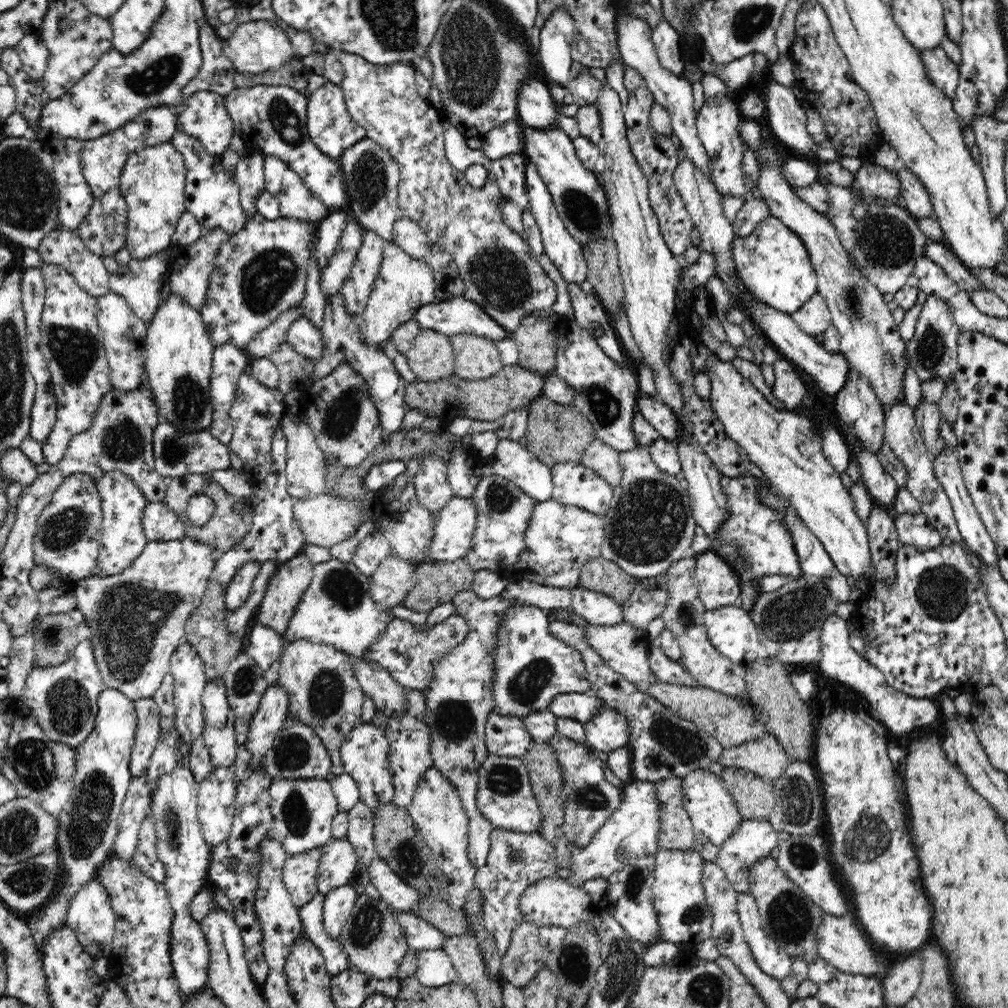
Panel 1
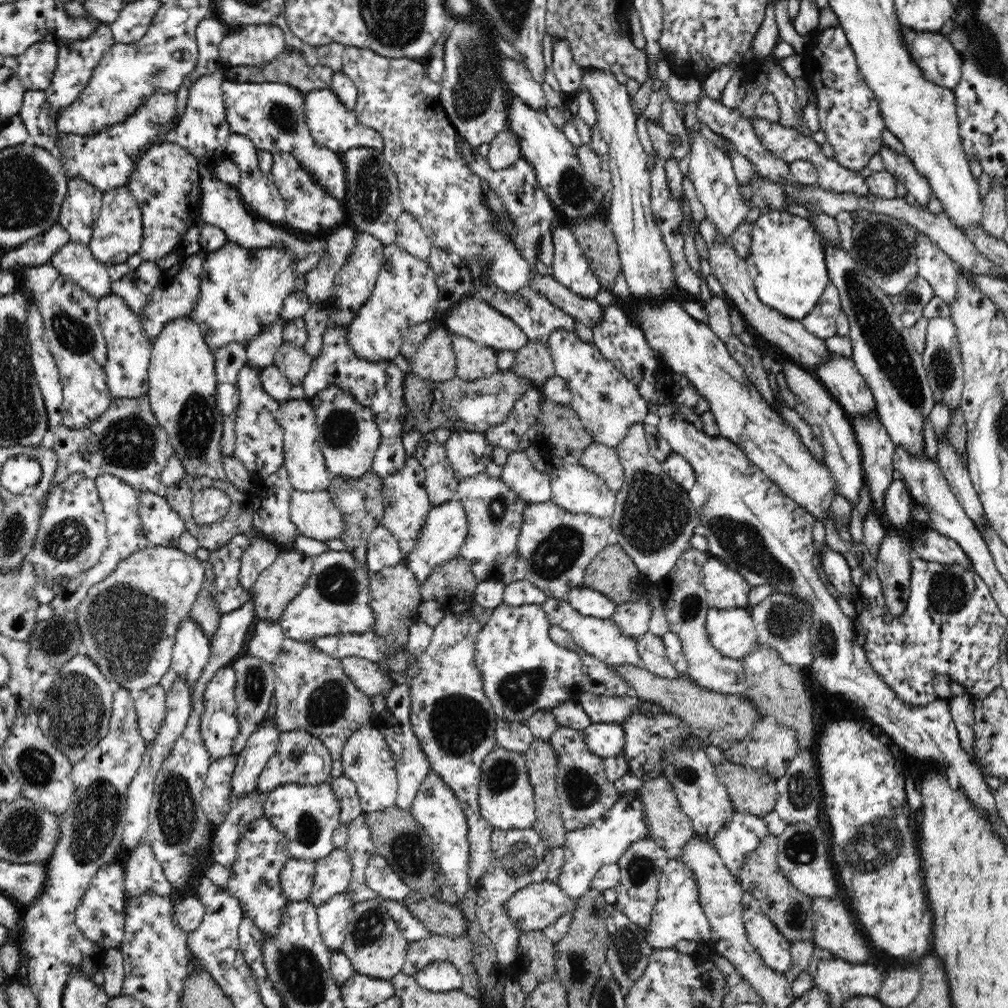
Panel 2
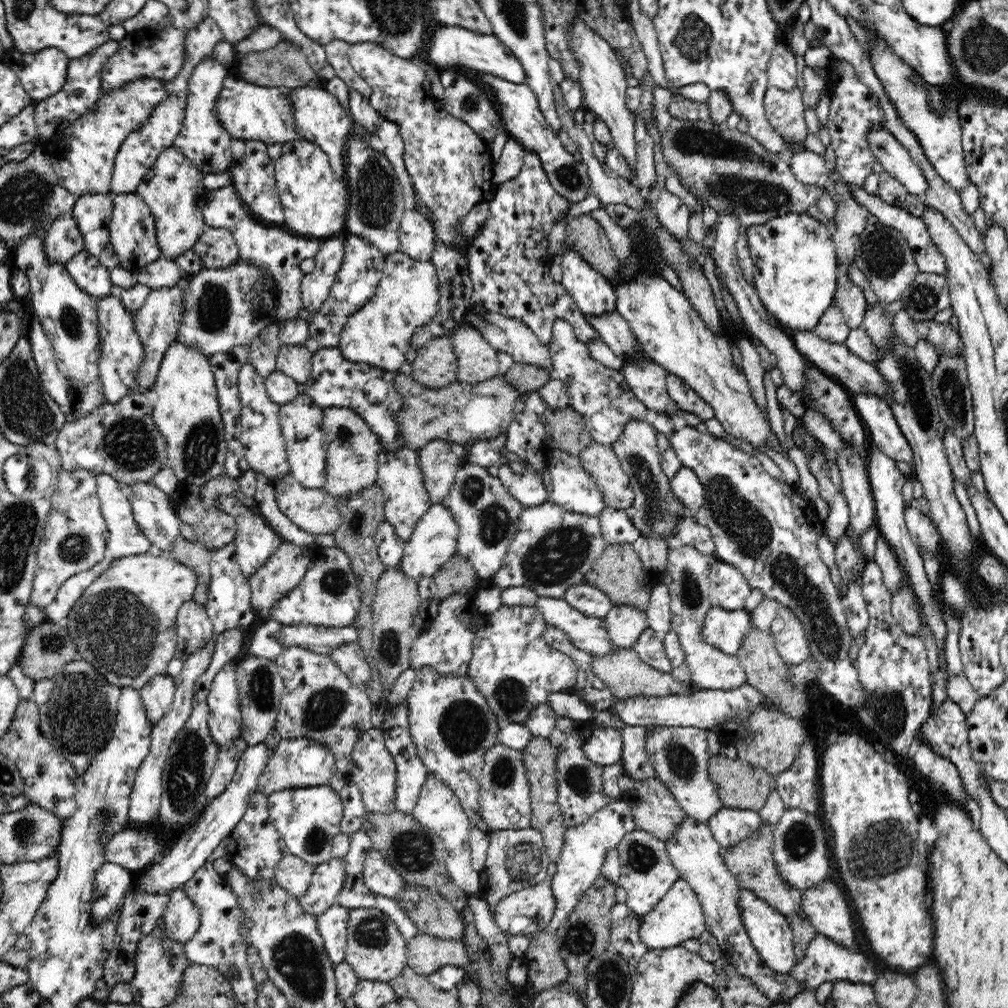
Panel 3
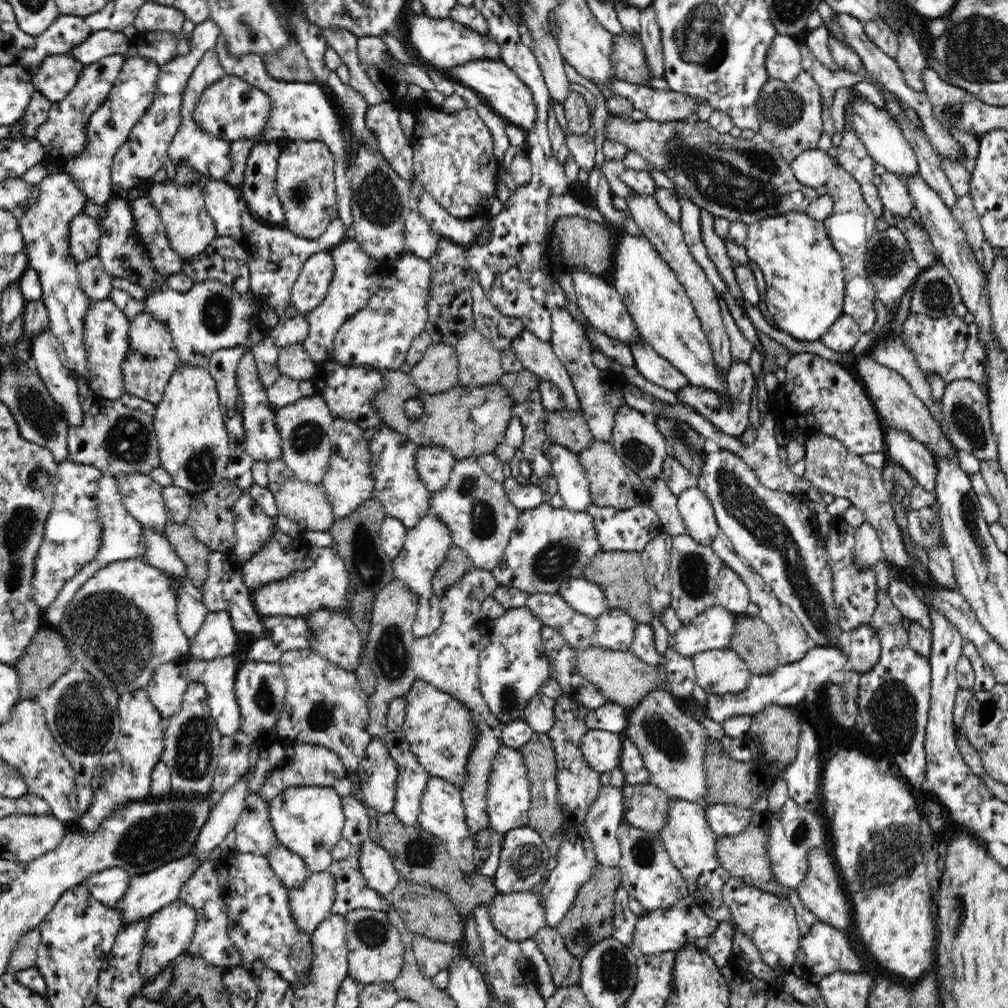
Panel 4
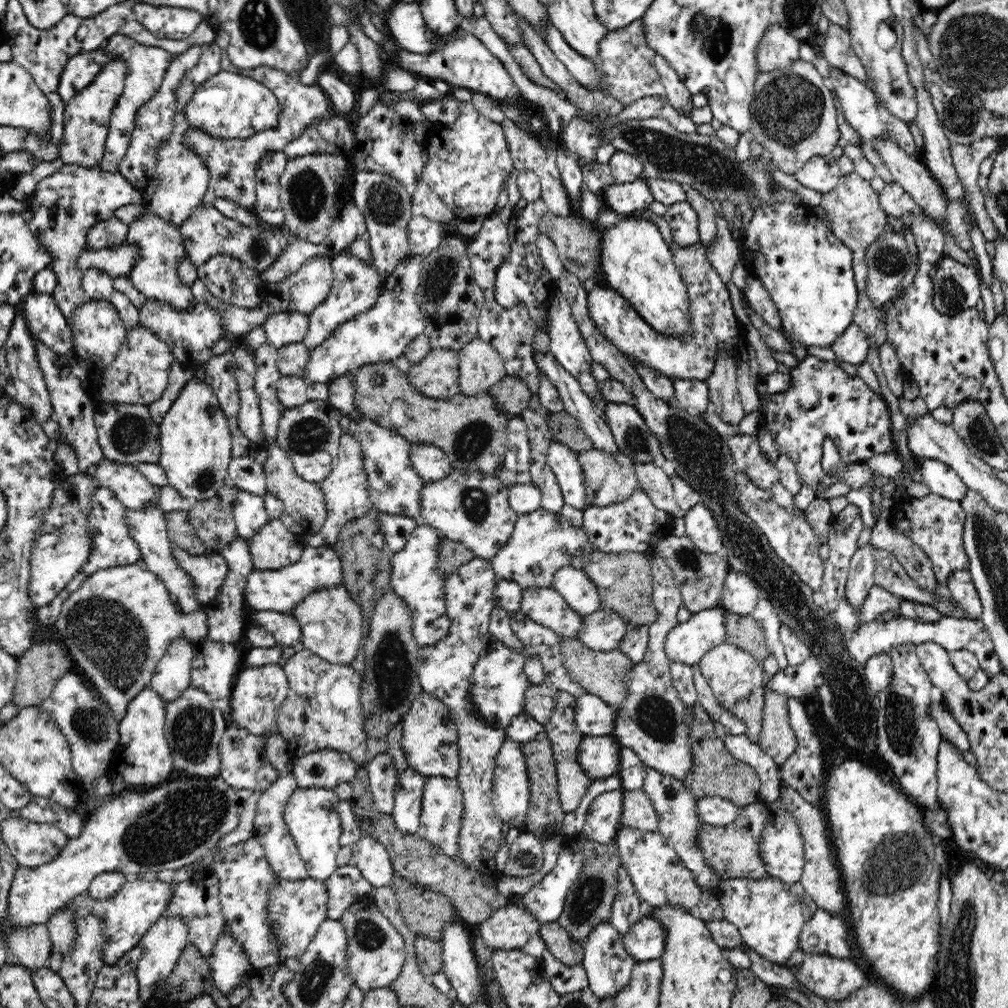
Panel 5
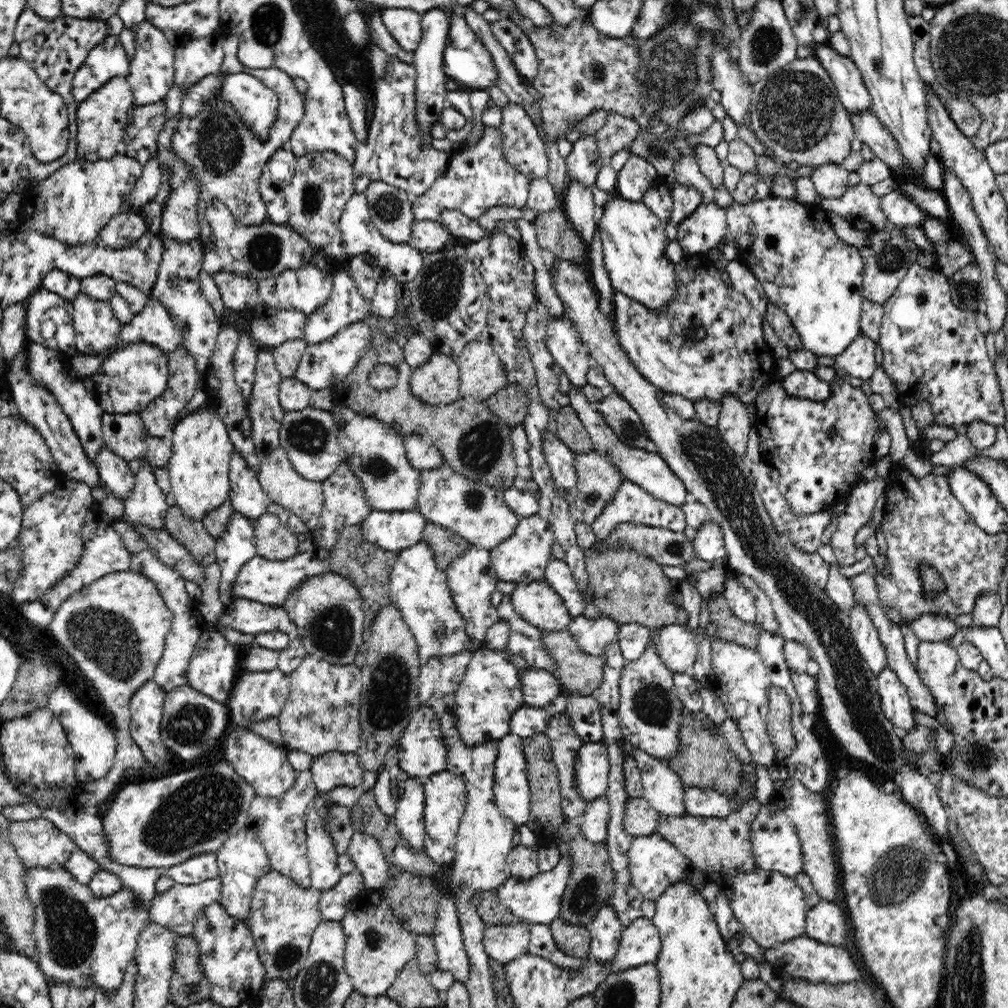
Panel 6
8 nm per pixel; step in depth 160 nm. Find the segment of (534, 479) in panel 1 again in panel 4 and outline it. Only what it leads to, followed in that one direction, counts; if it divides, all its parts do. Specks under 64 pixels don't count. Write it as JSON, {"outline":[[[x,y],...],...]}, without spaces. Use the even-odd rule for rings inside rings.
{"outline":[[[512,477],[504,479],[502,483],[510,503],[520,512],[538,508],[546,503],[543,490],[538,484],[531,484],[524,479]]]}

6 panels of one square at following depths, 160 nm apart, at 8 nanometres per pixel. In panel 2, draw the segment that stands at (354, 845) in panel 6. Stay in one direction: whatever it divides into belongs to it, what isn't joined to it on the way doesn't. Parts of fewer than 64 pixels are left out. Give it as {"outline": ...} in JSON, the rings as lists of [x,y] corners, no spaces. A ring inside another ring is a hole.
{"outline":[[[377,854],[370,858],[366,866],[365,882],[380,897],[391,901],[402,902],[412,892],[400,876],[390,868],[386,860]]]}

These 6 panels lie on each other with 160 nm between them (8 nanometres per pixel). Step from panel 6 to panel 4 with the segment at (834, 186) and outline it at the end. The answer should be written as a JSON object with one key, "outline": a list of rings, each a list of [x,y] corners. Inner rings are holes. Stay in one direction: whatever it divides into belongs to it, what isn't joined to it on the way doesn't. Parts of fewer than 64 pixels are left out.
{"outline":[[[818,148],[808,149],[791,162],[795,177],[810,188],[824,186],[836,168],[832,157]]]}

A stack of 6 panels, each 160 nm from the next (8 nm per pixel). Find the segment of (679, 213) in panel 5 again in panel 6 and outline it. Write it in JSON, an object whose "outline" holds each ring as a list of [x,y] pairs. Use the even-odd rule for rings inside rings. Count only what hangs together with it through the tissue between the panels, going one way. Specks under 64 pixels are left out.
{"outline":[[[768,196],[744,205],[733,202],[725,209],[712,202],[700,204],[688,218],[676,224],[676,240],[690,256],[706,255],[708,248],[716,246],[720,240],[736,240],[736,259],[754,273],[767,298],[790,317],[803,348],[817,356],[835,357],[861,334],[860,310],[866,304],[861,293],[865,266],[859,249],[842,240],[827,219],[826,211],[818,204],[803,205],[795,199]]]}

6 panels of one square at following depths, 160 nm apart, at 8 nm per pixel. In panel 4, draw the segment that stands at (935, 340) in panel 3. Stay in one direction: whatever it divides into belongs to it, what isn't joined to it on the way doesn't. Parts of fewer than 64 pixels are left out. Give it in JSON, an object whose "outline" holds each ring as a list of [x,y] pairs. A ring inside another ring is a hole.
{"outline":[[[910,313],[903,322],[910,350],[914,354],[918,367],[924,375],[936,373],[946,383],[959,379],[970,379],[987,392],[985,374],[986,353],[978,341],[976,323],[966,324],[962,317],[956,315],[944,318],[930,318],[924,314]]]}

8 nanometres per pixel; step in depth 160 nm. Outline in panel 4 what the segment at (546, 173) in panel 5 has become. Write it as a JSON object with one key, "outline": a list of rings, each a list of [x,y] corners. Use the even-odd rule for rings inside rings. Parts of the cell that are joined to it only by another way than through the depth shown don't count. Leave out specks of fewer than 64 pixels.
{"outline":[[[569,195],[550,197],[548,205],[547,216],[550,216],[550,222],[555,222],[555,220],[560,217],[581,216],[597,222],[603,227],[608,223],[608,220],[598,211],[596,206],[577,201],[574,197]]]}

